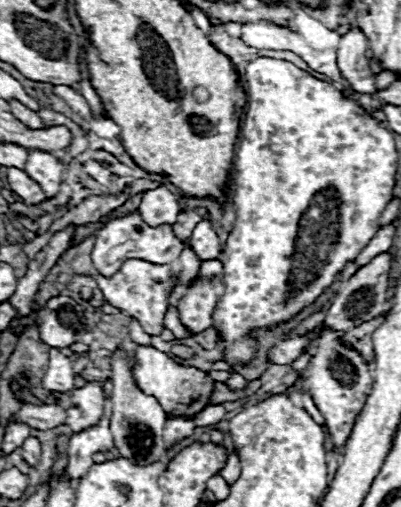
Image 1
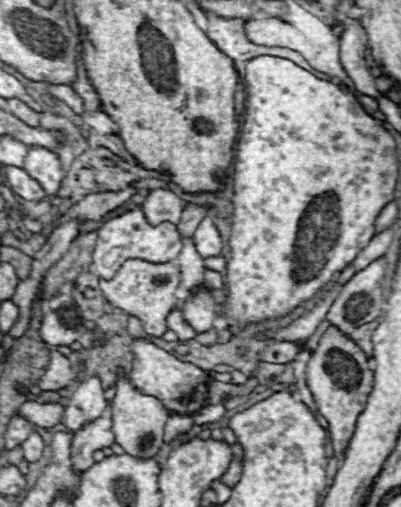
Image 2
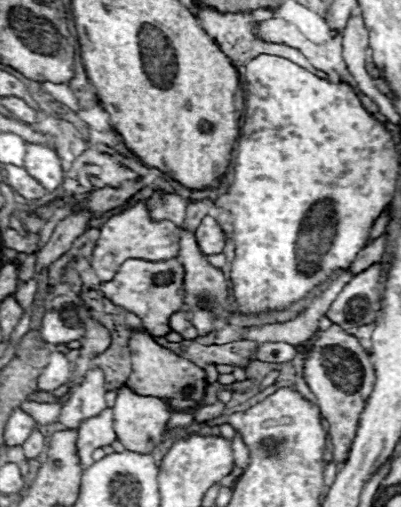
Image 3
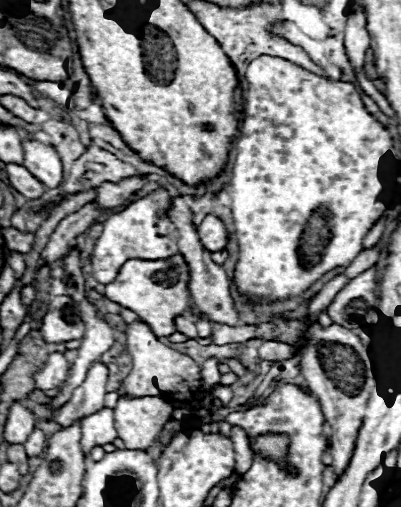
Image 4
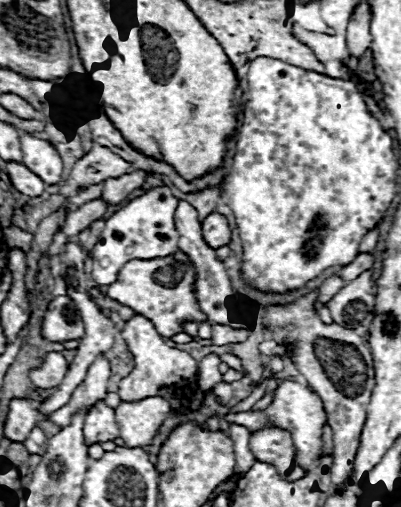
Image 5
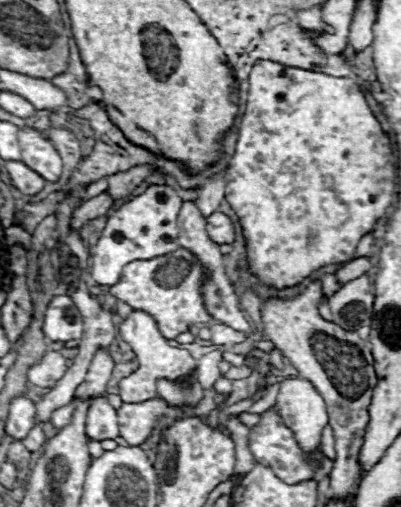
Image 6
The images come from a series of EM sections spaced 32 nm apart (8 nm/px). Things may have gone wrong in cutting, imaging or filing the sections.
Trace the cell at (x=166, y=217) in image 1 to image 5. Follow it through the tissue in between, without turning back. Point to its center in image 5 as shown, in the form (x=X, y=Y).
(x=213, y=290)

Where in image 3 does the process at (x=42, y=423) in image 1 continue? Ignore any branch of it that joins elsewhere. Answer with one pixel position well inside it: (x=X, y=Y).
(x=44, y=414)

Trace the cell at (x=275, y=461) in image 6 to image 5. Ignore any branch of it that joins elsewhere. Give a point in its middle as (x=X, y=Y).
(x=276, y=447)

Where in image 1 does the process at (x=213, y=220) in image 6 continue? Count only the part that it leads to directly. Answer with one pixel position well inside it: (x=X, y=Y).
(x=204, y=242)

